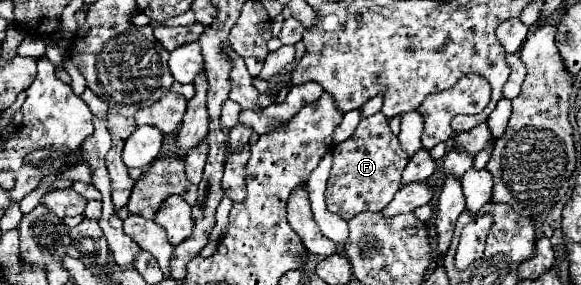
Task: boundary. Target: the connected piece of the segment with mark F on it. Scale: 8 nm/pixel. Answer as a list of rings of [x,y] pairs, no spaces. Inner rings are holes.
[[[375,113],[363,119],[353,137],[333,147],[333,167],[325,191],[327,209],[346,221],[363,211],[385,209],[395,191],[401,187],[401,173],[407,163],[409,155],[401,149],[399,139],[391,133],[387,117],[383,113]]]

